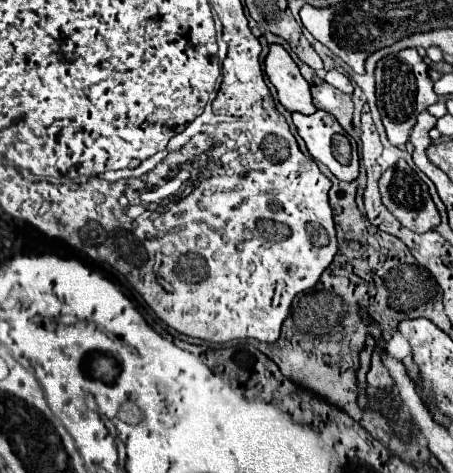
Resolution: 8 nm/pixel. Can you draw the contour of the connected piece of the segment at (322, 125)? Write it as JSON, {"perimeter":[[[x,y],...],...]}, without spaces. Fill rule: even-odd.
{"perimeter":[[[296,111],[292,113],[292,121],[314,159],[324,163],[342,181],[352,181],[358,177],[358,163],[342,165],[332,155],[330,139],[334,133],[344,133],[344,129],[330,113],[316,111],[312,115],[304,115]]]}

